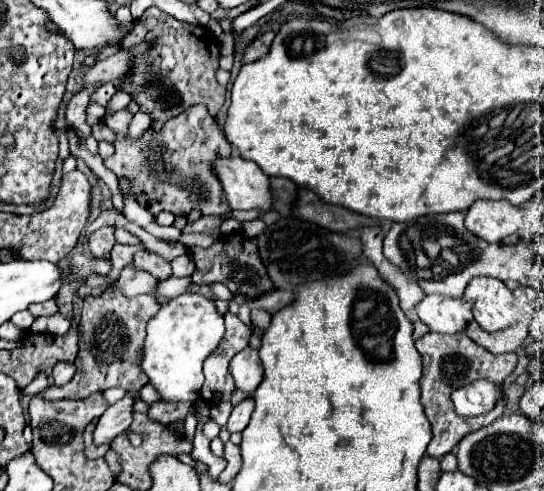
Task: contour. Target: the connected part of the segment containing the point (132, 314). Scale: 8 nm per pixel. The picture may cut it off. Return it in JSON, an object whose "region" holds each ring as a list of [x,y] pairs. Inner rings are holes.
{"region":[[[109,289],[101,297],[87,297],[79,319],[79,353],[75,357],[77,373],[63,387],[47,387],[41,397],[53,399],[85,399],[95,391],[123,387],[137,393],[149,379],[139,371],[139,351],[143,349],[147,319],[155,317],[159,303],[153,297],[125,297],[119,289]]]}

